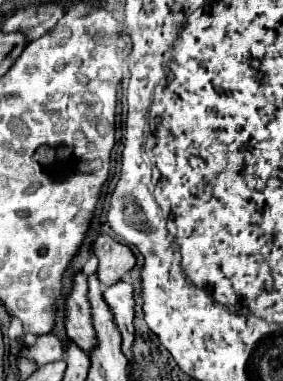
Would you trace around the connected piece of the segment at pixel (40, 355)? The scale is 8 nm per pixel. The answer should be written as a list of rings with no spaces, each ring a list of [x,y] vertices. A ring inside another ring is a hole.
[[[41,335],[37,343],[29,349],[27,357],[33,359],[37,365],[45,365],[63,359],[63,353],[65,353],[65,345],[57,335]]]

